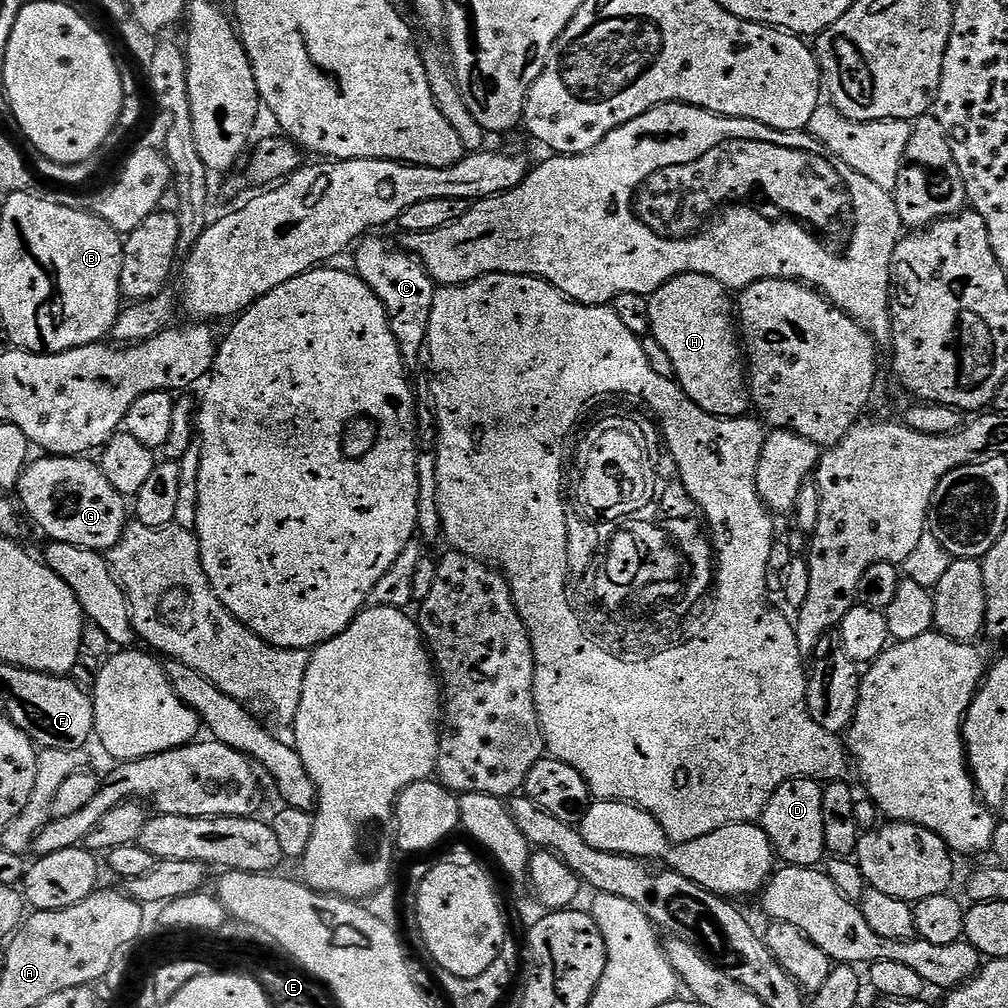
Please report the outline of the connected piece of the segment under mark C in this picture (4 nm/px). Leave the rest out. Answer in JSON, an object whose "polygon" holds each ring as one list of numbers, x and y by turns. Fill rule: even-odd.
{"polygon":[[369,234,355,245,356,265,354,271,382,302,392,327,394,338,404,356,405,365,416,364,425,355,428,346,430,310,434,310,437,283,424,269,424,264,411,252,396,248,380,234]]}

